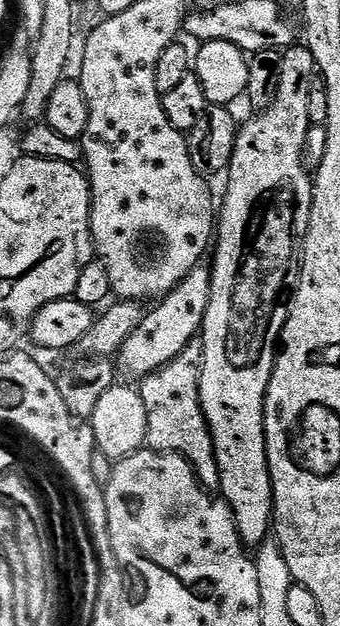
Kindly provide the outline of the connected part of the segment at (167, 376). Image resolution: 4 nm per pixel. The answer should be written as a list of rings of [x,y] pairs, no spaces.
[[[194,341],[165,367],[140,380],[139,390],[143,405],[147,405],[148,450],[168,455],[181,455],[190,465],[202,487],[210,493],[221,490],[219,461],[215,461],[215,445],[201,408],[201,353],[200,342]]]

